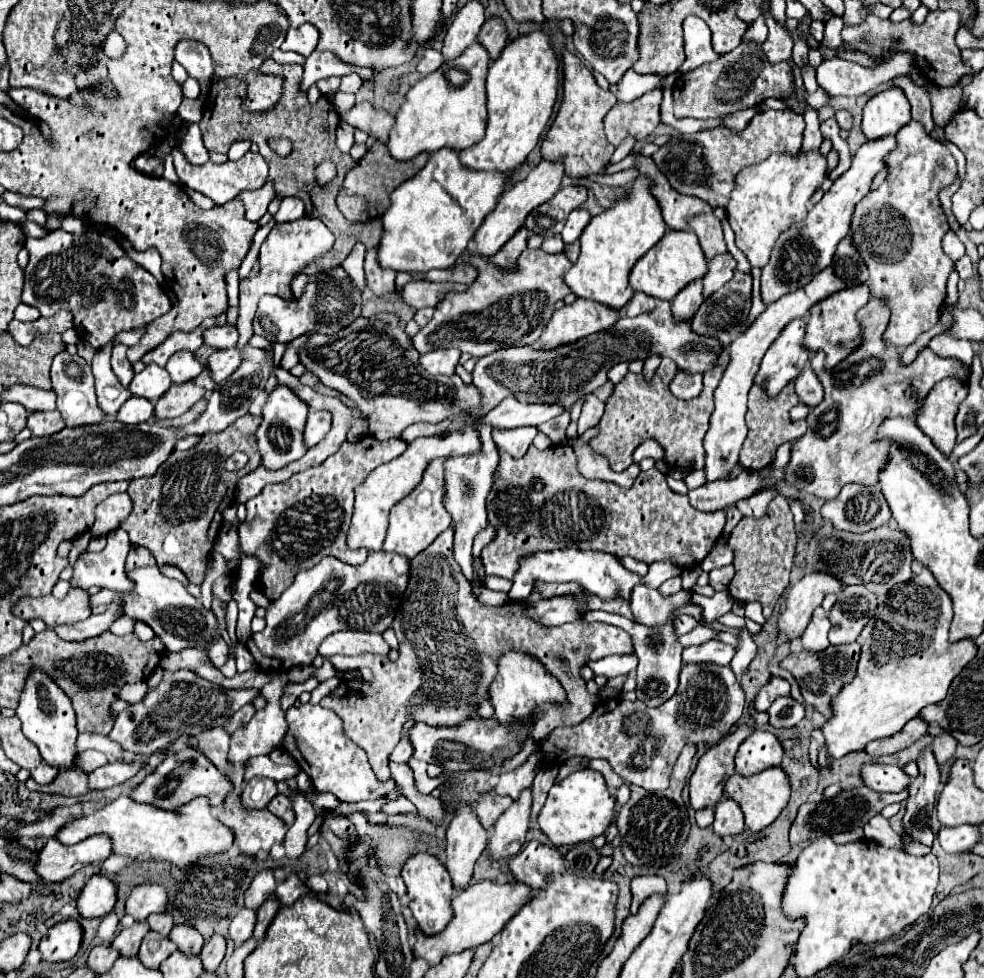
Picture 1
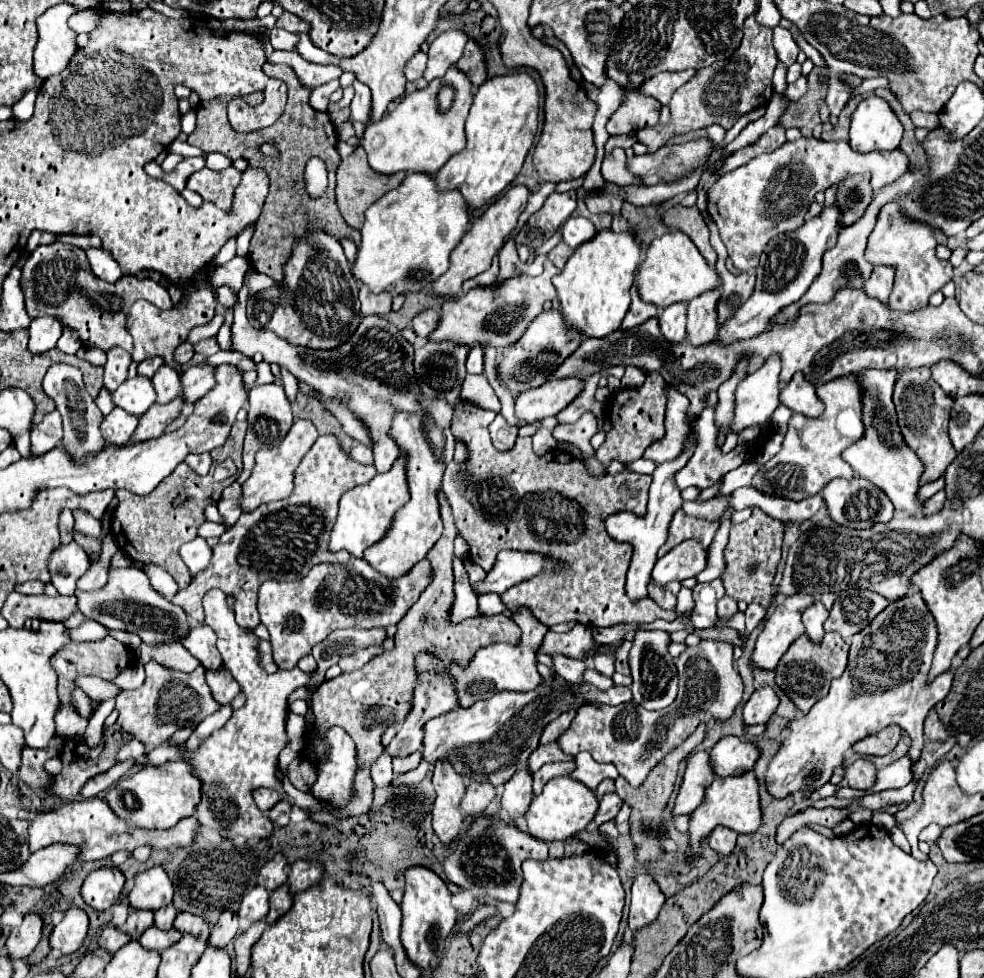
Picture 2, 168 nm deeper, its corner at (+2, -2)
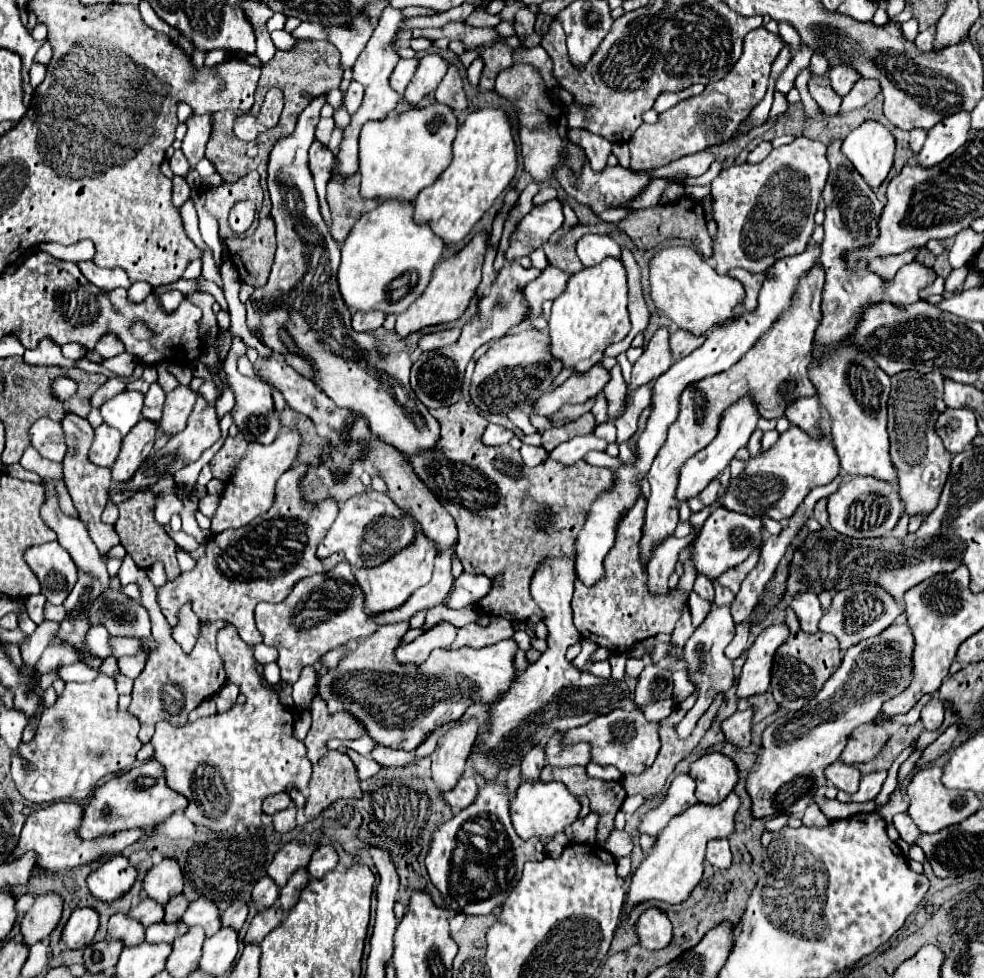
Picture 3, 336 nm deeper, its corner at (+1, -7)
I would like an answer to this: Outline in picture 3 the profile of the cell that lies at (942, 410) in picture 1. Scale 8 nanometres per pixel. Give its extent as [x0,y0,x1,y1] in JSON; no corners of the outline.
[888,371,952,515]

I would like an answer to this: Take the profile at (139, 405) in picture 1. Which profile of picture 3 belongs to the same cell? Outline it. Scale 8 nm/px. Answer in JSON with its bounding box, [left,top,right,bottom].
[88,423,122,467]

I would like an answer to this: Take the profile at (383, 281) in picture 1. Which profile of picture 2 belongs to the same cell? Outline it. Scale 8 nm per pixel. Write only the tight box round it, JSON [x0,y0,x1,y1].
[359,286,391,316]

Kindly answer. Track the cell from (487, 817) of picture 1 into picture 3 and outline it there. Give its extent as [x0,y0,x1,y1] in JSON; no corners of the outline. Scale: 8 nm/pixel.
[442,775,478,813]

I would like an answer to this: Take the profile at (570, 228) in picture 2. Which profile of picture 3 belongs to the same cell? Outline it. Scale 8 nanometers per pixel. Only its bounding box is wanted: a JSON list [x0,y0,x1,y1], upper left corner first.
[576,233,620,265]

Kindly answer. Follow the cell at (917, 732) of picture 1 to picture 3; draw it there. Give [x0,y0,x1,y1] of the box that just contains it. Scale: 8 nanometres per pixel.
[840,725,888,765]

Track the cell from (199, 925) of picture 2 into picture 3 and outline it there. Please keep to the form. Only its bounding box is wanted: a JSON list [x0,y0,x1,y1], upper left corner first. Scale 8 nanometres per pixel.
[182,899,220,937]

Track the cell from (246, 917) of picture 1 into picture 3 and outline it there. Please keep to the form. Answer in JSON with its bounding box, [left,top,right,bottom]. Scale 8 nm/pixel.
[252,877,280,909]

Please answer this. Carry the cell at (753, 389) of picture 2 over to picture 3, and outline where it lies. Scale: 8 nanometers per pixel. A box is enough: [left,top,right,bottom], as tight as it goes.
[676,395,760,501]

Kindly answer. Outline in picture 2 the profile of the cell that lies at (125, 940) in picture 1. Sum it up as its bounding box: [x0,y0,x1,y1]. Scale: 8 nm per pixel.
[119,910,155,940]

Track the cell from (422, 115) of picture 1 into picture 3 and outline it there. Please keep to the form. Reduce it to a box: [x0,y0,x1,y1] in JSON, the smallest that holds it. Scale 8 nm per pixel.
[360,105,458,201]

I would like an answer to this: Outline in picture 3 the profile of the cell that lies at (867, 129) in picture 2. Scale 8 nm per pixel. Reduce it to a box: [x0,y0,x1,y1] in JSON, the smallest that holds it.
[842,121,896,187]

